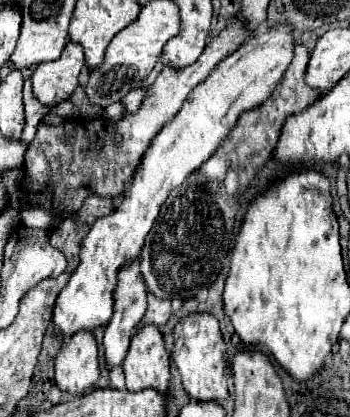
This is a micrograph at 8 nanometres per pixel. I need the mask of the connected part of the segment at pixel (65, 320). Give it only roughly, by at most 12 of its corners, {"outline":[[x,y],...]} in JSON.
{"outline":[[276,25],[226,57],[152,139],[82,241],[54,337],[108,325],[116,273],[170,191],[292,61]]}

